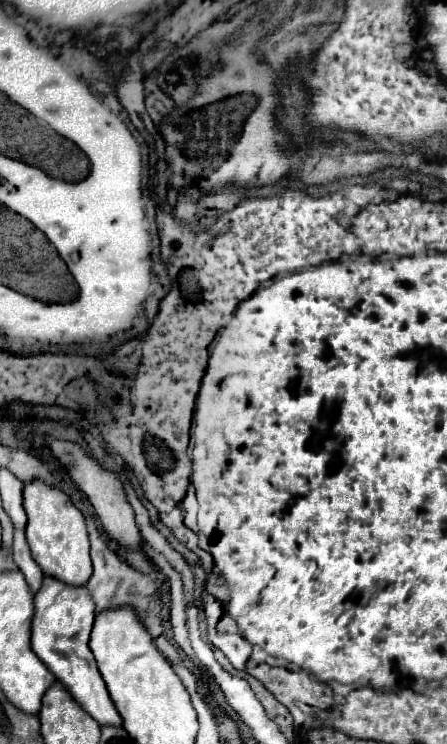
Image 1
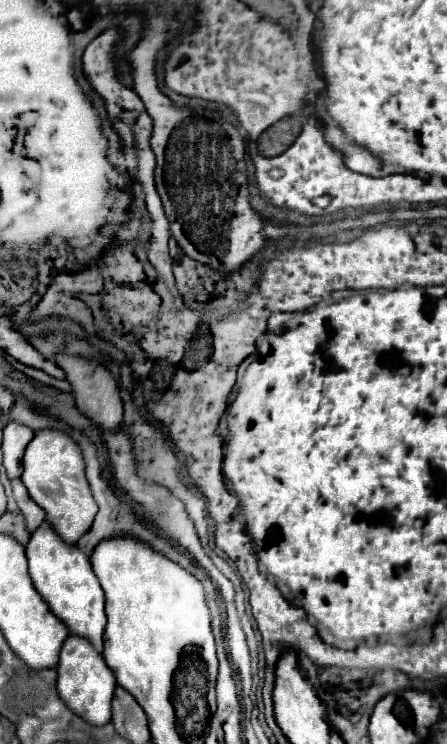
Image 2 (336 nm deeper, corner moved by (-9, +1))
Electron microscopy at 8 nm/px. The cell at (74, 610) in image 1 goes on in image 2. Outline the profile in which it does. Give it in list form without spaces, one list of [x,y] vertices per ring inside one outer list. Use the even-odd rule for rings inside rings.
[[[46,521],[32,533],[30,543],[26,545],[26,557],[34,589],[48,603],[52,613],[68,627],[70,635],[80,635],[82,639],[90,641],[98,653],[102,653],[106,629],[104,591],[92,571],[90,559],[80,549],[76,549],[76,545],[62,543]]]

